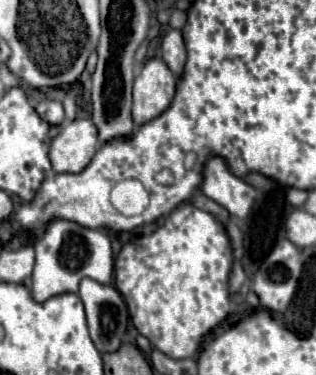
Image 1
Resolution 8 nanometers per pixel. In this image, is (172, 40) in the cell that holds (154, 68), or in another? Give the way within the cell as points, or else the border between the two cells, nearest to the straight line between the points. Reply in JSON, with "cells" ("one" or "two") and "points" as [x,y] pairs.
{"cells":"two","points":[[161,56],[163,58],[163,61],[167,64],[167,67],[169,67],[169,69],[173,71],[173,73],[178,78]]}

